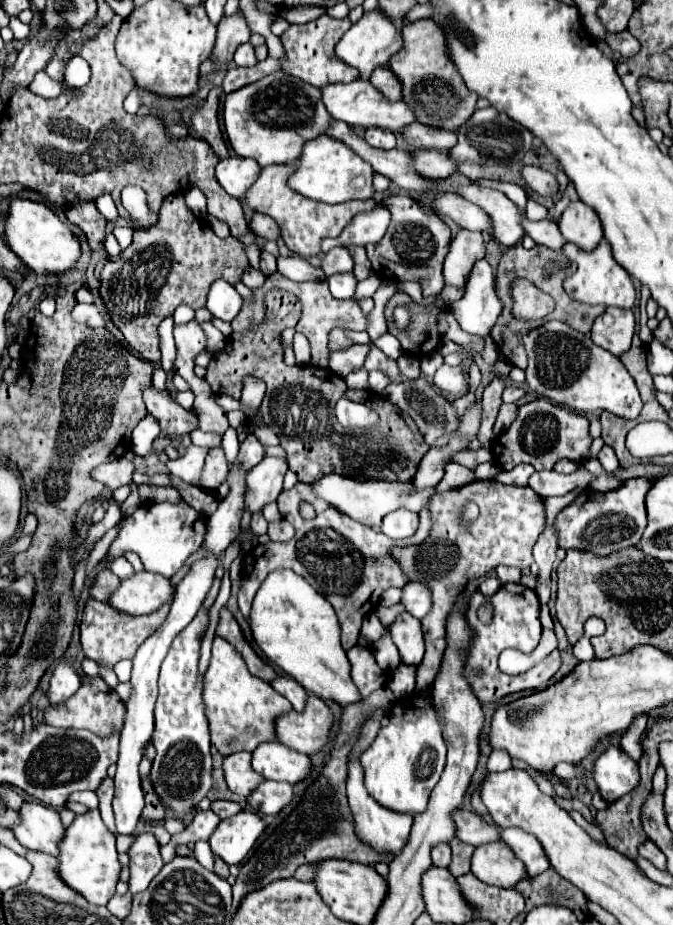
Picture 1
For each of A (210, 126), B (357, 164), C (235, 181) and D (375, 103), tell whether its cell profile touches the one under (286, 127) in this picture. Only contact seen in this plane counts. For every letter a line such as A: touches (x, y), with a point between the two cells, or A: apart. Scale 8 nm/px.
A: touches (228, 146)
B: touches (306, 142)
C: touches (249, 157)
D: touches (325, 106)

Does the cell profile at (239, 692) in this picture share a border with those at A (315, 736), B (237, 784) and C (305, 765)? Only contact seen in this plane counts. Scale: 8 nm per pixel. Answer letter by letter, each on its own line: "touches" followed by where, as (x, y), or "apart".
A: touches (276, 721)
B: touches (237, 752)
C: touches (263, 742)

